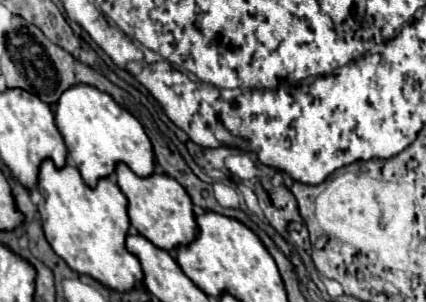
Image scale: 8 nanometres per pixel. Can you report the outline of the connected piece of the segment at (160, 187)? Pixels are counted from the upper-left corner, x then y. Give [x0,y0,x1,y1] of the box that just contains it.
[116,164,196,250]

